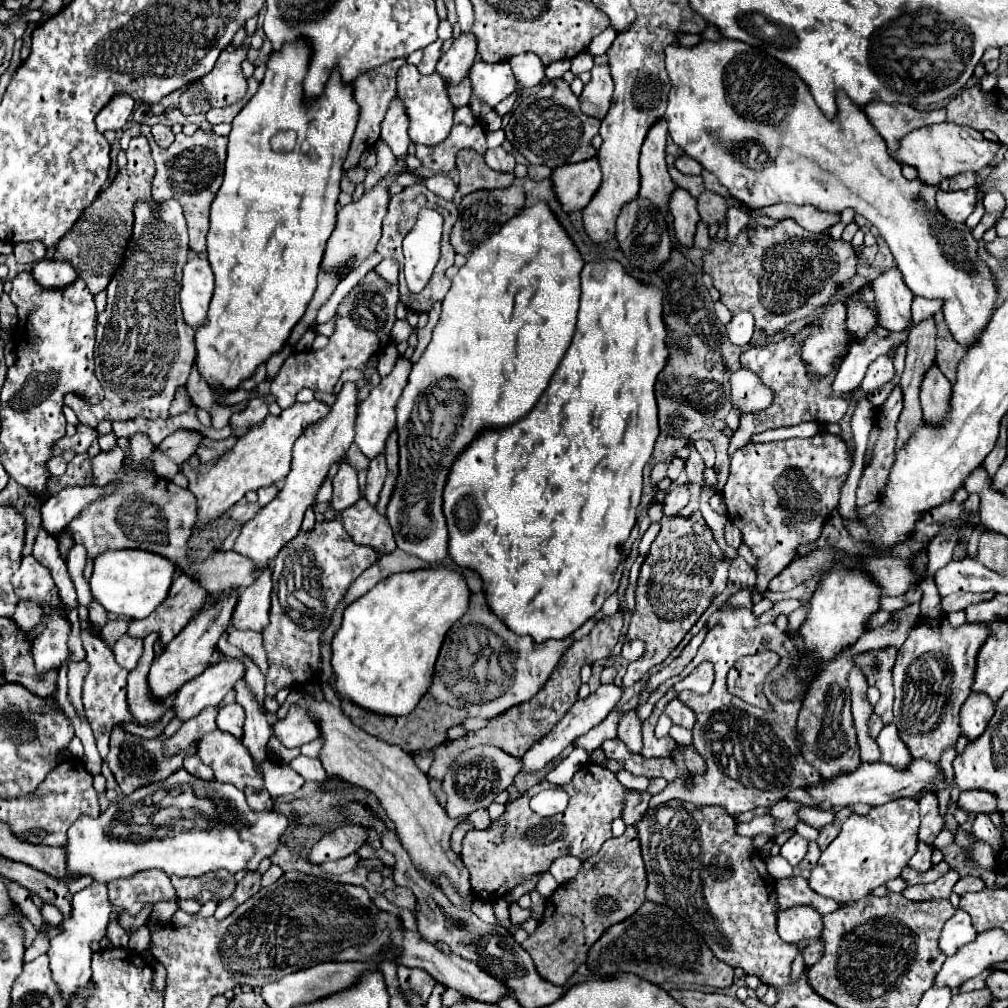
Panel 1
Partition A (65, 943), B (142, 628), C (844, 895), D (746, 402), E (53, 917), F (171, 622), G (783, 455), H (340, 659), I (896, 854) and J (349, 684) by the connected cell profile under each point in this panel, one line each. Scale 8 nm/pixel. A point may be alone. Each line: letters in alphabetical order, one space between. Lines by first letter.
A
B F
C I
D
E
G
H J

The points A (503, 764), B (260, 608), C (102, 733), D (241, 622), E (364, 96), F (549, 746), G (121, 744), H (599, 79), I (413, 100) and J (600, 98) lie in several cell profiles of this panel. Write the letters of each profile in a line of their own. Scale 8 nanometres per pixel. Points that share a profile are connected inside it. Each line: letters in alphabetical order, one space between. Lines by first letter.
A
B D
C
E
F
G
H J
I

